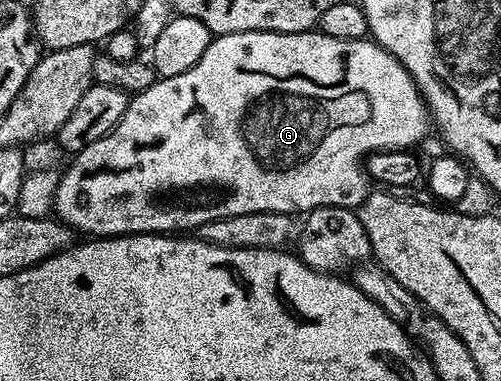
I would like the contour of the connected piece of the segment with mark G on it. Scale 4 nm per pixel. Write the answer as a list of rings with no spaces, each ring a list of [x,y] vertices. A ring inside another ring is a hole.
[[[253,30],[252,32],[240,32],[239,34],[220,34],[211,41],[210,47],[204,52],[204,56],[200,56],[200,60],[196,64],[192,64],[192,68],[188,68],[188,72],[180,72],[180,76],[168,76],[167,78],[158,78],[148,88],[144,88],[144,92],[133,95],[127,101],[126,111],[124,116],[114,127],[105,134],[100,140],[96,140],[92,144],[88,144],[88,148],[84,148],[78,154],[73,155],[69,159],[70,167],[66,171],[61,171],[58,179],[58,187],[54,193],[54,204],[52,207],[53,213],[56,215],[59,222],[70,227],[71,230],[82,236],[97,236],[100,238],[116,238],[124,234],[169,234],[175,232],[194,232],[199,226],[208,224],[212,220],[220,220],[228,216],[244,216],[244,212],[280,212],[281,214],[289,214],[291,216],[305,216],[311,210],[316,208],[324,208],[325,206],[343,206],[349,210],[361,206],[365,200],[368,187],[368,170],[364,165],[364,160],[369,159],[370,155],[377,154],[378,151],[387,150],[405,150],[414,148],[418,141],[425,136],[426,133],[432,130],[432,119],[430,111],[426,109],[426,102],[418,93],[418,86],[412,80],[412,76],[404,68],[404,64],[400,64],[400,60],[396,60],[396,56],[392,56],[384,47],[379,46],[373,40],[361,38],[360,40],[336,40],[332,36],[321,32],[307,32],[305,34],[277,34],[271,30]]]

